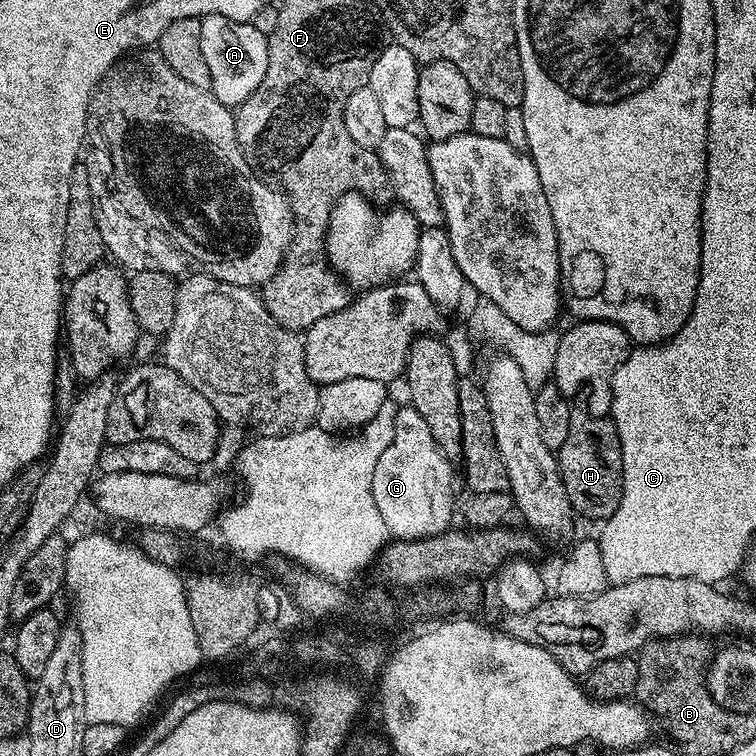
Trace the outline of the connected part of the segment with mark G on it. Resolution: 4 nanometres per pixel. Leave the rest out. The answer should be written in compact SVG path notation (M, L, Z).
M410 406L399 409L394 440L374 469L373 496L391 535L398 540L421 540L449 531L452 520L453 461L442 454L430 426Z

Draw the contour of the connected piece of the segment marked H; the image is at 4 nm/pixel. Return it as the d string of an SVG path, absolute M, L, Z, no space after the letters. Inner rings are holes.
M587 407L572 409L570 431L558 453L560 477L566 486L566 494L577 517L603 522L609 520L622 502L624 475L622 474L622 446L618 430L611 419L591 416Z

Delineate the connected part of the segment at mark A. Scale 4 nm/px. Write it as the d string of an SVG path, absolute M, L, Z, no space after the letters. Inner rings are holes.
M210 14L209 16L199 17L202 26L202 55L206 58L206 66L210 66L210 78L212 95L218 98L218 102L229 106L239 106L258 90L262 78L266 74L268 65L268 38L262 34L251 22L242 20L231 20L222 18L222 14Z

